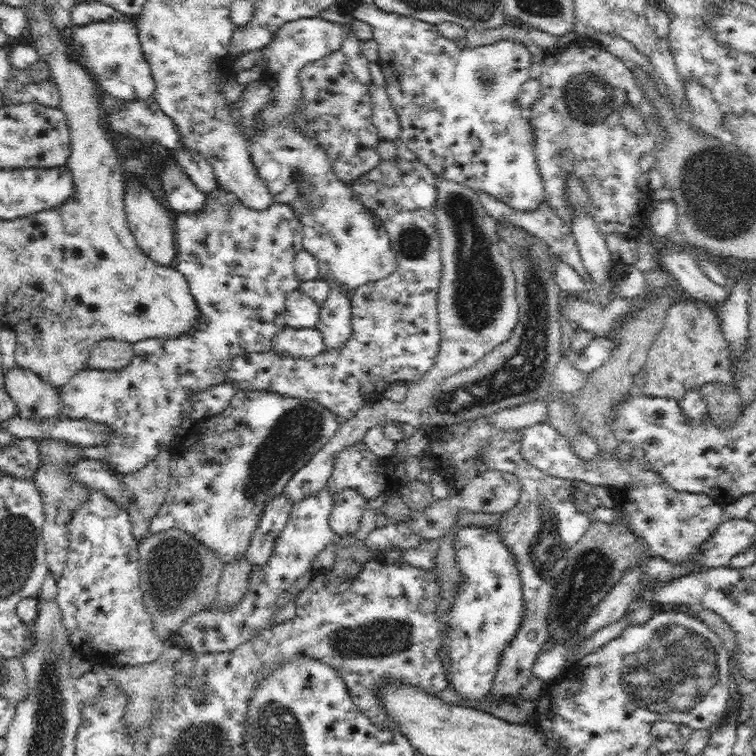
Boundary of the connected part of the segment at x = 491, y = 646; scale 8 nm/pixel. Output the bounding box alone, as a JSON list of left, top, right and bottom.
[445,525,524,702]

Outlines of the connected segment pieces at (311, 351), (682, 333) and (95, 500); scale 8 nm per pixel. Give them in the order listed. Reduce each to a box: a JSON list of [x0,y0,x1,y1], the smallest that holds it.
[[272,327,324,358],[639,296,733,401],[57,490,164,667]]

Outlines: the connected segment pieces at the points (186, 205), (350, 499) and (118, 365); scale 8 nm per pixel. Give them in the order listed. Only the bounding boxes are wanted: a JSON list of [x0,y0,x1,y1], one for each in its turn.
[[161,159,206,214],[330,487,370,536],[88,339,134,370]]

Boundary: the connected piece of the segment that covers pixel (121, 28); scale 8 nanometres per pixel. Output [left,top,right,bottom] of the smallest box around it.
[70,13,156,102]

